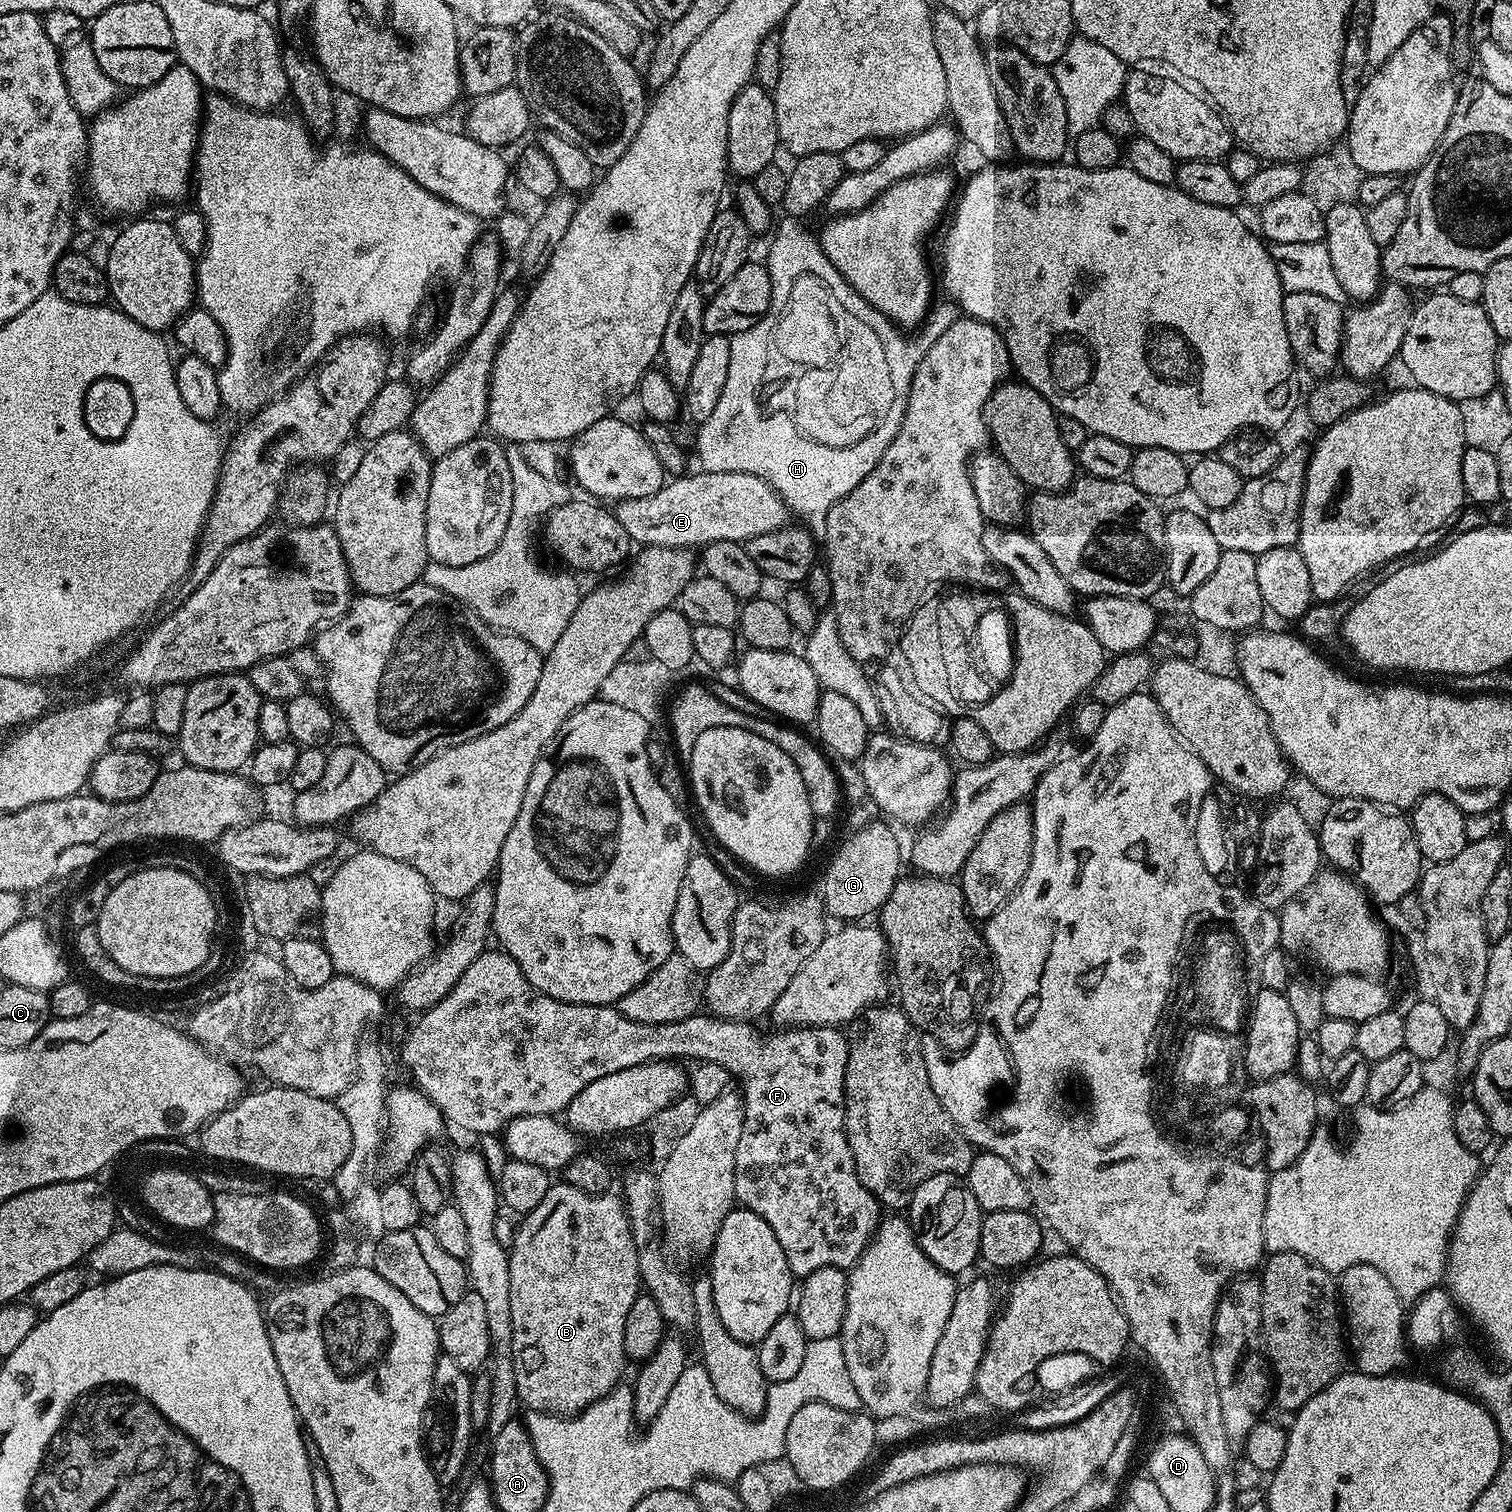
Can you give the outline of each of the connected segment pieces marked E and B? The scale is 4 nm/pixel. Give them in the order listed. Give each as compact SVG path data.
M703 470L694 472L669 479L657 492L646 498L630 498L619 501L615 505L614 511L618 522L622 522L633 545L696 550L705 544L713 544L719 540L746 542L750 538L758 538L758 534L770 534L789 523L788 505L762 478L745 472L705 472Z
M563 1182L553 1183L546 1190L546 1198L534 1206L523 1217L516 1237L510 1243L508 1265L510 1266L510 1318L512 1319L512 1361L514 1362L514 1378L516 1379L516 1395L525 1409L534 1412L549 1412L552 1416L574 1416L586 1410L594 1402L598 1402L610 1389L621 1383L620 1371L626 1365L622 1334L626 1330L626 1314L630 1314L630 1306L634 1306L637 1296L642 1292L642 1281L638 1270L638 1250L630 1230L628 1214L624 1211L621 1197L616 1194L595 1196L582 1190L574 1190L574 1186Z

